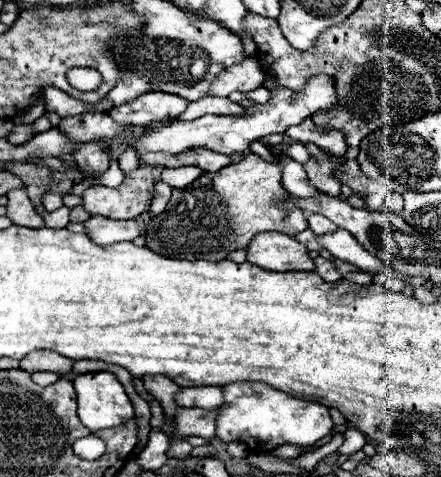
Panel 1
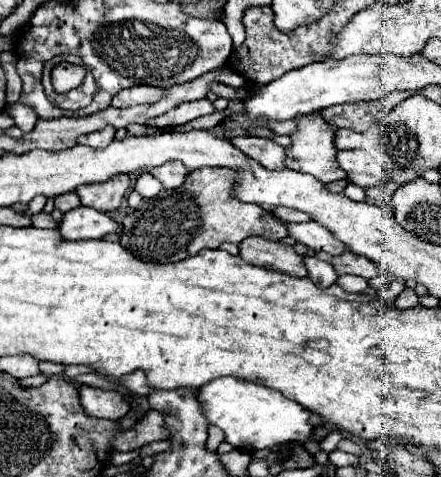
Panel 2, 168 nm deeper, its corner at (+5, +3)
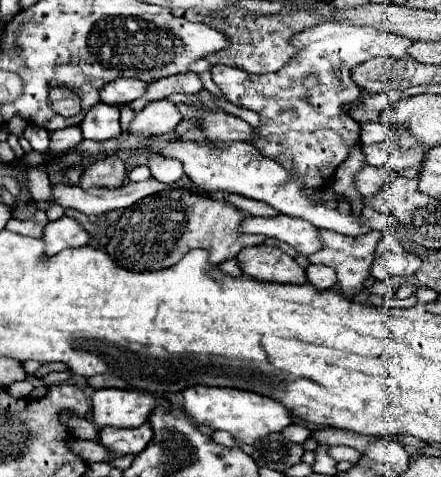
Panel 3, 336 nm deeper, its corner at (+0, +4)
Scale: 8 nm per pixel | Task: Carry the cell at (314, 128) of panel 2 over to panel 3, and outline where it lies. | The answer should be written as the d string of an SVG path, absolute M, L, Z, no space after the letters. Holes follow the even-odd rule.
M324 22L294 36L294 46L300 48L300 52L282 70L257 76L237 68L212 66L212 80L232 104L260 114L262 128L256 130L260 140L252 144L254 148L280 160L288 172L304 178L308 188L320 188L330 182L336 168L358 144L360 124L342 110L344 104L360 96L348 72L360 62L384 56L384 52L390 58L404 58L412 44L414 40L410 38L380 32L374 26Z

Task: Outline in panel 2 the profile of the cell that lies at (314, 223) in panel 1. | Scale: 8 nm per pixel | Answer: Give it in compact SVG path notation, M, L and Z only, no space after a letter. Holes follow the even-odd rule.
M275 207L271 209L271 213L275 217L279 217L285 223L303 223L303 221L311 221L311 217L307 217L307 213L297 211L297 209L289 209L289 207Z

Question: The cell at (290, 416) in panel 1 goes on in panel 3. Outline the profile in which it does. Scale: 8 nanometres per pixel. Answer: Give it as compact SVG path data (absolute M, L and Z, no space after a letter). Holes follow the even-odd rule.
M192 386L192 388L186 388L182 396L184 396L184 410L198 424L204 424L212 430L226 430L234 438L242 440L244 444L254 444L256 440L262 440L272 432L282 432L286 426L294 422L292 414L288 412L288 408L284 408L284 404L250 390Z

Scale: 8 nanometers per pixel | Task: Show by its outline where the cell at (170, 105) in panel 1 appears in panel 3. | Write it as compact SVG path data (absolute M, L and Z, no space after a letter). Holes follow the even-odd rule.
M124 78L124 80L114 80L112 84L106 84L100 88L100 98L106 104L128 104L146 94L148 84L136 78Z

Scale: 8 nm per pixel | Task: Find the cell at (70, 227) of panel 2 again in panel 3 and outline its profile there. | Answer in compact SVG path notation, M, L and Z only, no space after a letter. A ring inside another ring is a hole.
M62 216L56 222L48 222L42 238L46 240L48 256L54 256L66 248L86 246L90 242L88 230L76 218L68 218L68 216Z

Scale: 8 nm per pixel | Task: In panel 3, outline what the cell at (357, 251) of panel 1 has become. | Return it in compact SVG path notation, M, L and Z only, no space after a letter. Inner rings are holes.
M280 214L276 218L248 216L240 230L246 234L264 234L268 238L286 242L286 244L298 248L298 252L304 256L310 256L324 246L316 226L312 226L308 220L296 218L296 216L286 216L286 214Z

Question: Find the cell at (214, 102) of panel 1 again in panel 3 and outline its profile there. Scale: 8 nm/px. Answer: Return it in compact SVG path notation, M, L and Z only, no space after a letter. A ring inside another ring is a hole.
M156 100L146 104L144 110L136 112L130 132L142 134L142 136L158 136L174 130L180 120L182 120L182 114L174 102Z

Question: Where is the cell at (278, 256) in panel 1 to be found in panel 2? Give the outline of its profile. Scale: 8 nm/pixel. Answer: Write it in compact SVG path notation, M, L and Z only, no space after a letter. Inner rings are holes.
M247 237L239 243L239 255L243 261L255 267L287 273L291 277L307 277L303 257L297 255L291 245L283 245L281 241Z

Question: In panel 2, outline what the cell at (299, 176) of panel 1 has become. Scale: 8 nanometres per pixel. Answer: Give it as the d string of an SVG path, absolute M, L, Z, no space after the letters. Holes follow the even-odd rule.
M231 137L233 145L241 149L245 155L253 157L267 169L283 169L285 167L285 149L271 139L261 139L261 137Z

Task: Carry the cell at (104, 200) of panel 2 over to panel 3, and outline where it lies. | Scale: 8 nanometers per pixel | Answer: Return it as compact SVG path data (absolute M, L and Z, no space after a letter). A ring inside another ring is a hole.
M108 156L108 160L98 160L96 164L90 164L84 170L80 178L80 186L84 190L90 190L90 188L116 190L124 186L124 178L126 178L124 162L116 160L116 156Z

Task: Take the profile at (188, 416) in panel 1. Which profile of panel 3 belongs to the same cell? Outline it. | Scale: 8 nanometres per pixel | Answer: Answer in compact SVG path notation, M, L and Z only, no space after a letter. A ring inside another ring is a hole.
M144 422L138 428L114 428L106 426L100 430L100 442L104 448L108 448L116 456L126 456L126 454L140 454L148 442L152 440L154 432L150 422Z

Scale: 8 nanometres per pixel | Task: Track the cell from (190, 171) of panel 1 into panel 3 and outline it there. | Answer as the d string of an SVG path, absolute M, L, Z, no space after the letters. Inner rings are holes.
M156 156L156 160L148 160L148 168L152 170L152 178L162 184L174 184L184 178L184 170L178 160L164 160Z

